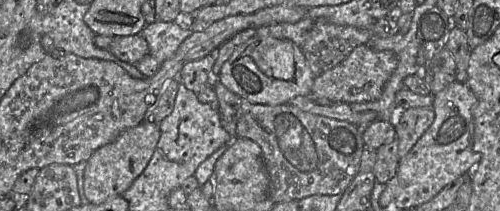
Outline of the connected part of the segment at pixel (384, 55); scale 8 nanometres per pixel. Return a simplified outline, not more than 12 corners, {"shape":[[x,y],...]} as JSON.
{"shape":[[367,44],[314,79],[311,93],[347,104],[380,98],[398,65]]}

